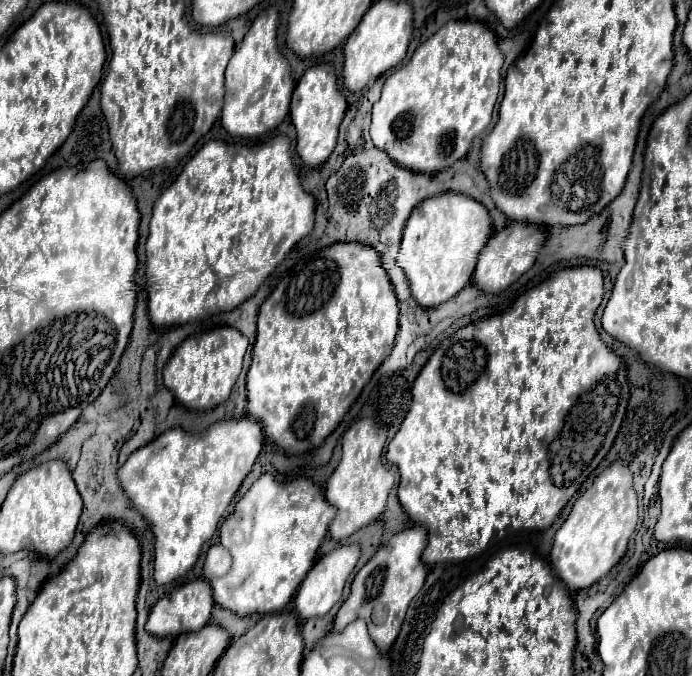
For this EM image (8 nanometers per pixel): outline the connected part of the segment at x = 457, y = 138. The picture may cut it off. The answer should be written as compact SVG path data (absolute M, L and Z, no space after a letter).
M449 20L439 32L429 36L411 56L409 64L393 72L385 86L379 102L373 106L371 138L379 150L385 150L399 166L435 174L457 160L465 158L475 136L479 136L493 118L493 108L499 94L503 54L497 46L497 36L483 22Z

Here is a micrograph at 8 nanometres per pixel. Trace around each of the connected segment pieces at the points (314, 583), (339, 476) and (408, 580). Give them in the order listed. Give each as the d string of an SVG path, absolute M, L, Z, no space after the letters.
M349 544L349 546L335 548L331 554L317 560L317 564L309 570L309 574L301 582L301 586L297 590L297 596L295 596L295 610L297 610L301 620L309 620L309 618L315 618L315 616L325 616L339 602L339 598L343 594L345 580L353 572L353 568L359 560L359 554L361 554L359 546Z
M373 418L357 420L343 434L343 456L339 466L327 480L327 488L325 488L325 498L329 500L329 504L337 508L337 514L329 524L331 540L343 540L353 532L357 532L359 528L375 522L383 514L389 490L395 480L393 472L381 462L385 442L387 442L387 432L379 428Z
M411 526L395 534L387 544L383 544L373 554L373 558L355 574L351 584L351 594L335 616L333 632L341 632L353 620L365 618L377 650L381 654L387 654L401 630L411 600L423 588L427 570L425 564L421 562L421 554L425 546L427 546L427 530L423 526Z

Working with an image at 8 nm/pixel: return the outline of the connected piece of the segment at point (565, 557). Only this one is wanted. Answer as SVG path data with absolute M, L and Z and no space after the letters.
M613 462L609 468L605 468L591 484L589 490L585 490L575 504L571 506L569 518L563 522L563 526L557 530L553 548L551 548L551 564L557 576L565 582L567 588L571 590L585 590L591 584L595 584L599 578L603 578L627 552L627 544L631 534L635 532L639 520L639 504L637 504L637 494L633 490L633 476L631 470L623 462Z

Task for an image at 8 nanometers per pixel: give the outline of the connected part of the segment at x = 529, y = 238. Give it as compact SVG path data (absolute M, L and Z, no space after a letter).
M511 222L503 230L495 232L485 244L485 248L481 250L477 268L473 272L473 284L487 294L505 292L515 280L519 280L533 266L543 242L545 242L545 230L541 226L533 226L525 222Z

